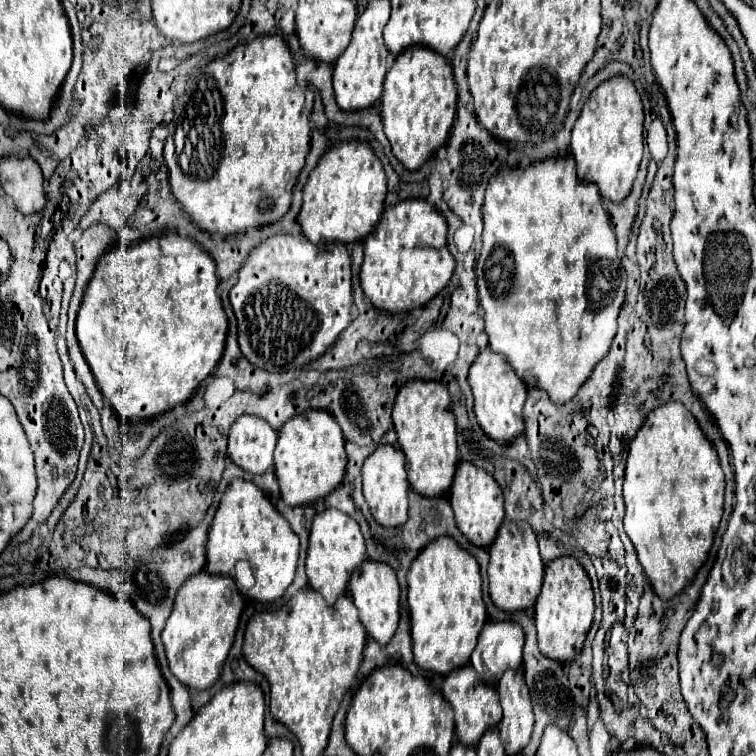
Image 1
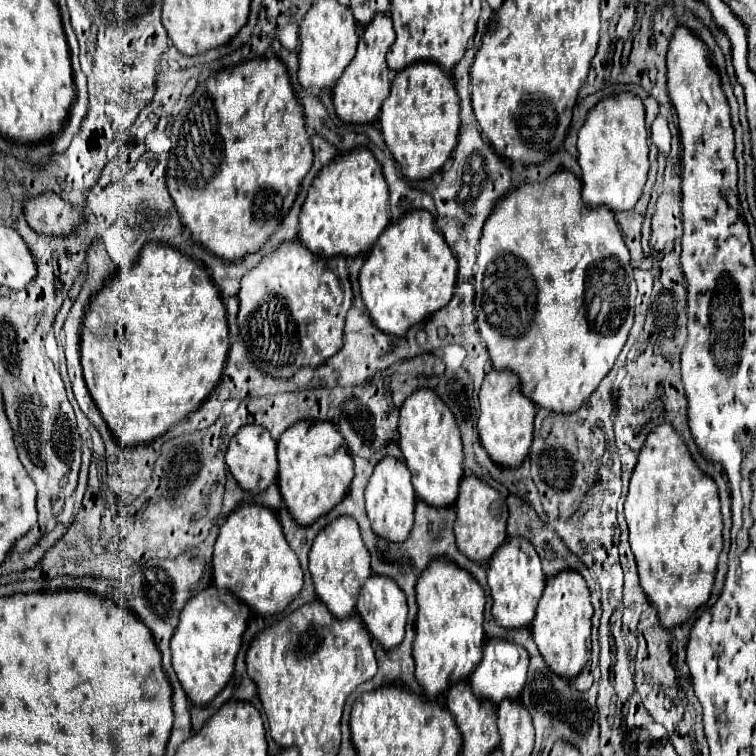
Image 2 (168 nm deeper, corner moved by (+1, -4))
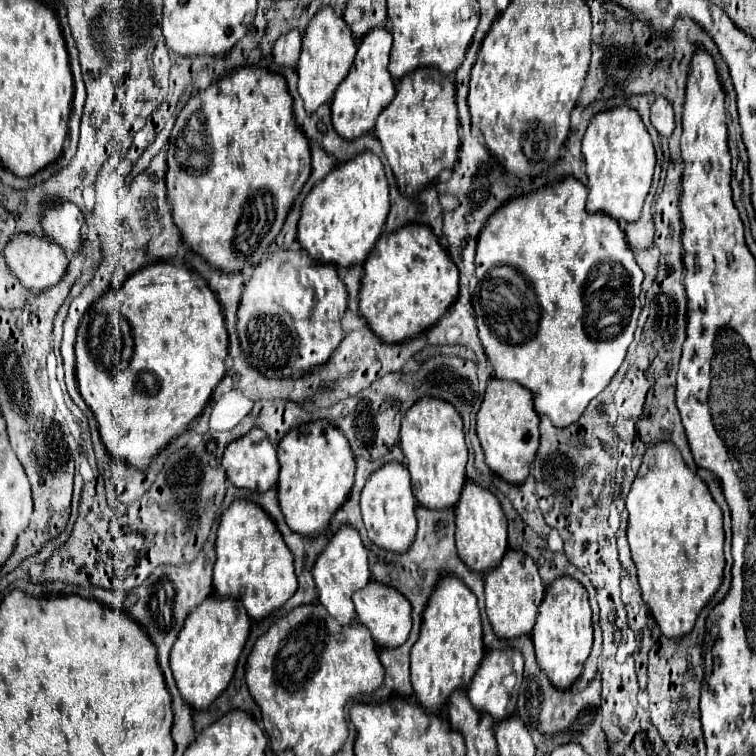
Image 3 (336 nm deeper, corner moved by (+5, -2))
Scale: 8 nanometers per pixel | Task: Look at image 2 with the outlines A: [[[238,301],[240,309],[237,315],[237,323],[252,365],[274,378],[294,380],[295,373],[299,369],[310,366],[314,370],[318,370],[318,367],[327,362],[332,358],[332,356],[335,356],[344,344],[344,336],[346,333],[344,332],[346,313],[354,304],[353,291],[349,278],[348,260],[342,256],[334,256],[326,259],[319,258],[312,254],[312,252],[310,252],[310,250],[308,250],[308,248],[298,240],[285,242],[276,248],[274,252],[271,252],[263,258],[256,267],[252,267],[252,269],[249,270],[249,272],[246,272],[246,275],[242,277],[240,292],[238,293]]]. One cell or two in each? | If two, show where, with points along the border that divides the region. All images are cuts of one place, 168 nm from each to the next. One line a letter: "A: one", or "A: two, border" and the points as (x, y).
A: one

